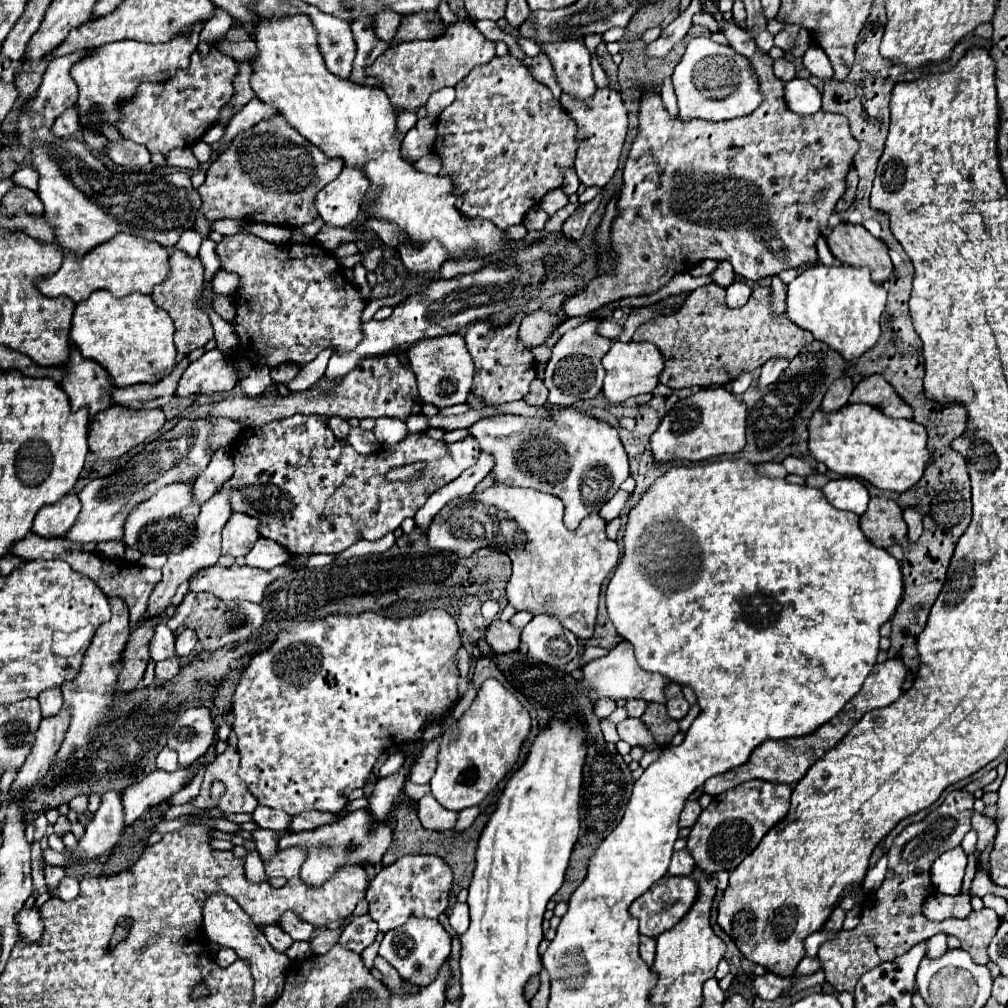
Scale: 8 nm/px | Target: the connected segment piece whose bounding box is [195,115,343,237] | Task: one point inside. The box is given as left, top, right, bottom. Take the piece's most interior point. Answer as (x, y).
(269, 174)

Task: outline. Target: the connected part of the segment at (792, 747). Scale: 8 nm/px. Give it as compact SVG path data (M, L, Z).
M887 659L883 663L875 663L875 667L869 673L869 677L865 679L861 691L853 699L849 699L849 703L833 719L829 719L829 723L817 727L817 731L803 735L803 737L789 737L789 739L781 739L781 741L769 739L769 741L757 745L747 763L733 769L731 773L723 773L713 779L707 779L703 785L705 793L719 795L719 793L733 789L733 787L741 785L743 781L751 781L751 779L795 785L817 759L821 759L831 747L835 747L845 737L845 733L849 729L853 729L853 725L859 723L859 719L867 711L873 711L873 709L879 709L879 707L885 707L885 705L891 705L893 701L897 701L897 697L903 693L903 689L901 689L903 681L905 681L905 665L901 663L901 659Z

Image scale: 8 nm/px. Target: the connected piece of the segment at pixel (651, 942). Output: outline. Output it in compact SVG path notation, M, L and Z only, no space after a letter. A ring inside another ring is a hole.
M641 935L639 953L641 953L643 961L645 961L647 965L651 965L651 963L653 963L653 957L655 957L655 939L653 939L653 937L643 937L643 935Z

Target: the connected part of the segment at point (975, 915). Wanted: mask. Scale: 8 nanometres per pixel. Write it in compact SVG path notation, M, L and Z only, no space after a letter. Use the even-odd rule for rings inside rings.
M951 791L945 797L945 801L935 811L931 811L923 821L907 825L893 839L893 845L887 851L887 859L889 859L887 875L883 885L875 891L875 903L871 903L871 907L865 907L861 911L861 921L855 929L839 931L835 939L829 939L819 947L817 959L823 965L825 979L837 991L853 993L857 979L865 971L869 971L871 967L877 967L883 961L891 961L907 953L919 941L929 939L941 932L959 937L961 947L973 957L975 963L985 965L989 961L987 945L1001 923L992 909L983 907L981 911L973 910L971 915L960 919L960 925L933 923L933 921L927 921L921 913L923 901L933 893L933 883L929 875L931 863L947 849L961 845L963 835L971 831L973 801L975 801L973 795L967 791ZM989 921L991 921L991 927L989 927Z

